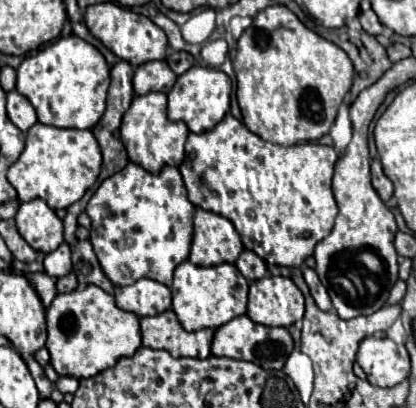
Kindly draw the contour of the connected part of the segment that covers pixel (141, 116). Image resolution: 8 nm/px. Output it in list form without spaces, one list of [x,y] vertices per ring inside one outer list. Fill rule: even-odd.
[[[163,92],[135,96],[121,124],[121,142],[125,144],[129,160],[151,174],[159,174],[165,166],[177,168],[183,162],[183,146],[187,136],[189,128],[185,126],[185,122],[171,122],[167,118],[167,94]]]

